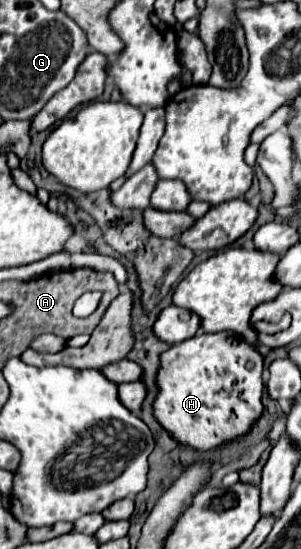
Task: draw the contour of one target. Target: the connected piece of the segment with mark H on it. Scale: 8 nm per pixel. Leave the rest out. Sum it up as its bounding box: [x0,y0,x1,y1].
[155,332,263,450]

